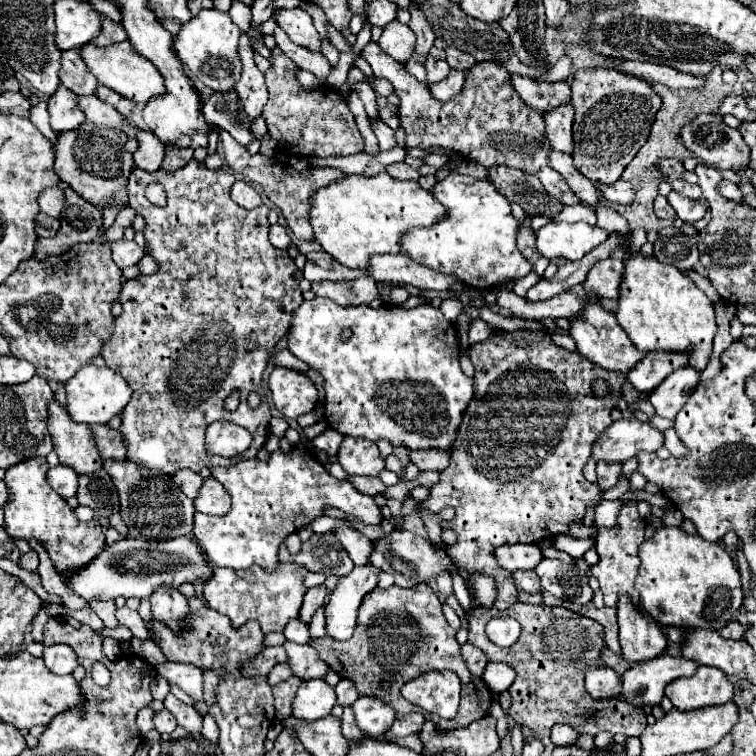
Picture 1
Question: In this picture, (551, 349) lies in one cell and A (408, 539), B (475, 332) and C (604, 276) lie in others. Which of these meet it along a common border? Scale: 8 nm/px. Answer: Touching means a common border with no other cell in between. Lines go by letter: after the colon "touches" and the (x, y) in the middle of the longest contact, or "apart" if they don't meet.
A: touches (451, 559)
B: touches (481, 341)
C: apart

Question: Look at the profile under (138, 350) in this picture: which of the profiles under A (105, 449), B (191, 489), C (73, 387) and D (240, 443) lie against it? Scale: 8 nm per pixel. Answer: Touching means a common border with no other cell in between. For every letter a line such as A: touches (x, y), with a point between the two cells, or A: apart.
A: touches (124, 442)
B: touches (186, 468)
C: touches (127, 381)
D: touches (232, 424)

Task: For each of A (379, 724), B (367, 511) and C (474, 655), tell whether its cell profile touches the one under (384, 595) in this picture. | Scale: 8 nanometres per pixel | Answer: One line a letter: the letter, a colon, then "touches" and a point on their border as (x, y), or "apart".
A: touches (390, 704)
B: apart
C: touches (467, 664)

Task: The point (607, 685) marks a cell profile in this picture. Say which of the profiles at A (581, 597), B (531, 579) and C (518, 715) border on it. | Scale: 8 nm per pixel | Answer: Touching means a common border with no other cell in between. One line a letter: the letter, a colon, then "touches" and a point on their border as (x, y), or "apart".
A: apart
B: apart
C: touches (589, 692)

